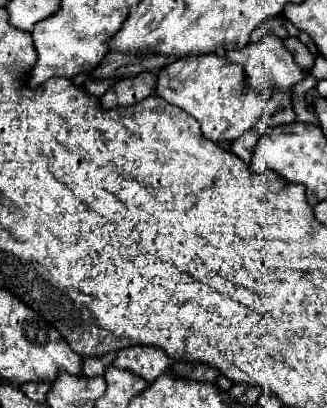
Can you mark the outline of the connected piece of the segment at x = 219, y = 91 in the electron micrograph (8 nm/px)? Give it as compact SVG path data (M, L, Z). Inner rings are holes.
M207 53L207 55L189 55L179 59L159 73L157 95L167 103L183 109L201 125L201 133L209 141L235 141L247 129L251 129L269 99L269 91L253 93L247 89L245 73L241 65L231 63L223 55Z

